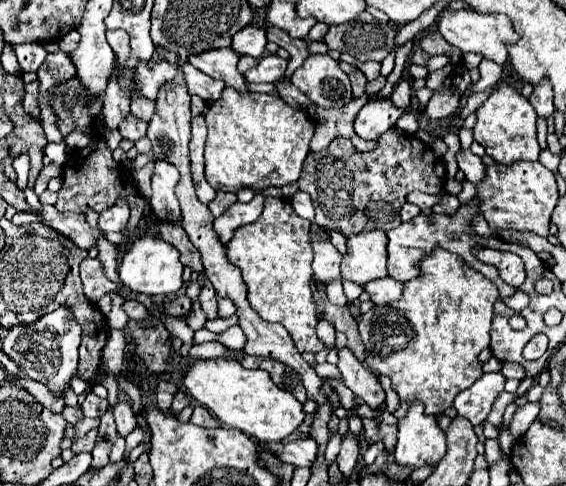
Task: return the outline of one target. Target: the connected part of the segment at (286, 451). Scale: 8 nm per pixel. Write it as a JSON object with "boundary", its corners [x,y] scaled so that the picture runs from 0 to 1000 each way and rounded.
{"boundary":[[[551,899],[541,903],[523,903],[512,912],[488,912],[488,916],[466,916],[470,928],[484,932],[495,949],[512,953],[519,961],[551,961],[558,944],[562,916],[551,907]]]}

